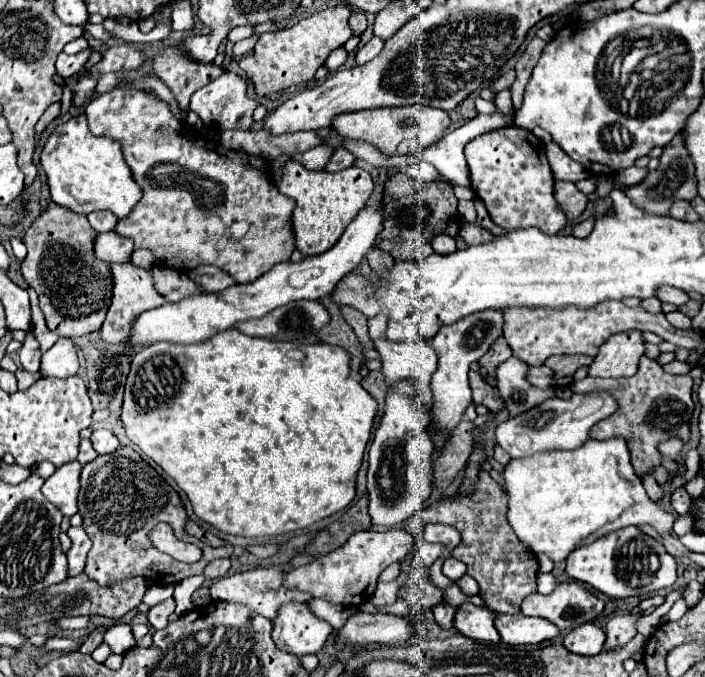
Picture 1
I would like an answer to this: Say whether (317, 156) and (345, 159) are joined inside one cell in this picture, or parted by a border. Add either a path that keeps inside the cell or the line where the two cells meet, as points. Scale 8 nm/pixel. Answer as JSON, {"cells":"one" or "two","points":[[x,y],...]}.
{"cells":"two","points":[[324,170],[326,163],[328,163],[330,157],[332,156],[332,153],[334,152],[334,149]]}

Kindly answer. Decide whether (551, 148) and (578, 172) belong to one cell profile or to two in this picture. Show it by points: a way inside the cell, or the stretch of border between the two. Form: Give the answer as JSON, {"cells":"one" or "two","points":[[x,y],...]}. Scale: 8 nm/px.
{"cells":"one","points":[[571,176]]}

